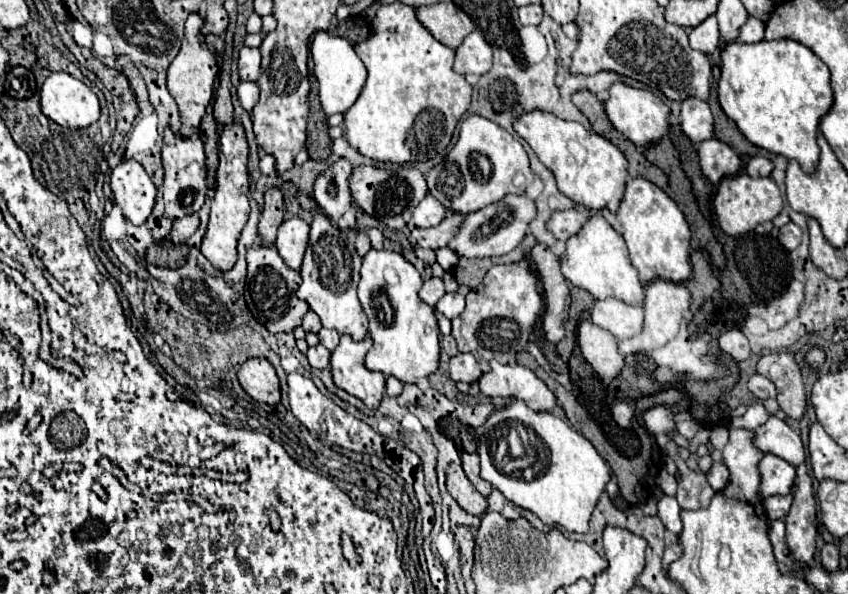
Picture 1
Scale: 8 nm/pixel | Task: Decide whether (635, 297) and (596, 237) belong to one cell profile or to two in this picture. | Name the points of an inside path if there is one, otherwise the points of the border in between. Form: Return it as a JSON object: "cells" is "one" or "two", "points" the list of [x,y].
{"cells":"one","points":[[610,269]]}

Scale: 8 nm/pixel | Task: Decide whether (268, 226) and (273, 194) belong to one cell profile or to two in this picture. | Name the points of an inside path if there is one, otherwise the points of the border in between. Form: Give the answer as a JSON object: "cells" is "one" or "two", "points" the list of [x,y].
{"cells":"one","points":[[271,210]]}

